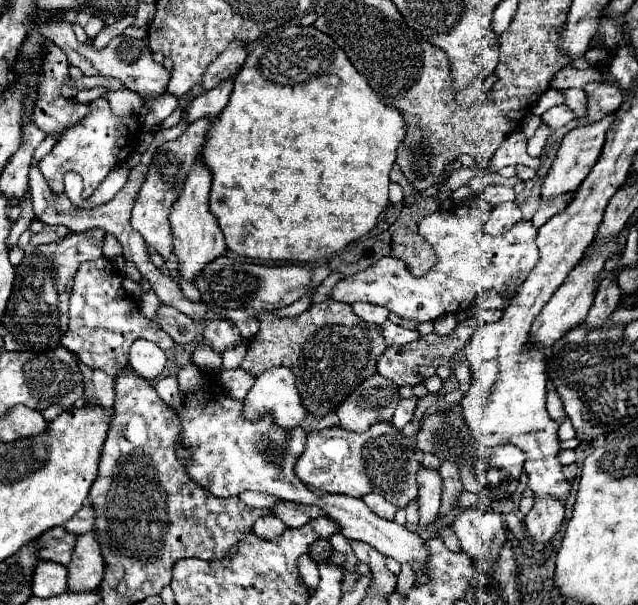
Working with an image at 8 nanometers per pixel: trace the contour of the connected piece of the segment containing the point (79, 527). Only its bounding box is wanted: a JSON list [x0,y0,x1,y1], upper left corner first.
[64,505,94,535]

